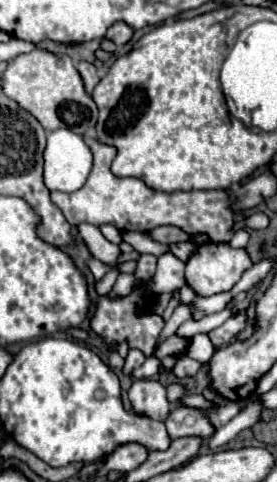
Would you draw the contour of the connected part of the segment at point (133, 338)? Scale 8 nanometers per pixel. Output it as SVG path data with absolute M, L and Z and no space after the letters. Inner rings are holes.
M141 254L141 258L137 260L137 268L133 272L135 276L135 286L129 294L125 296L117 296L117 298L111 298L111 296L101 296L95 304L93 304L93 310L89 314L89 328L91 332L95 332L97 336L101 336L105 340L105 344L109 348L121 344L121 342L127 342L129 348L137 348L141 350L145 356L155 356L155 358L165 358L165 356L183 356L187 352L187 346L189 346L189 338L183 338L183 336L169 336L167 340L159 342L159 334L165 326L165 320L161 314L157 314L153 310L153 298L151 294L147 292L149 288L149 282L153 280L155 276L155 266L157 266L157 258L153 254Z

